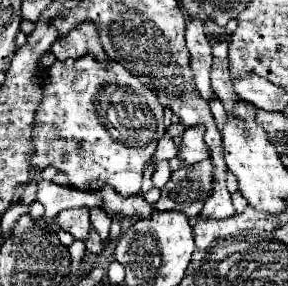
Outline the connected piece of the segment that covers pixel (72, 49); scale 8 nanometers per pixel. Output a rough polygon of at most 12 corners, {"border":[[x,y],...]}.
{"border":[[92,21],[58,37],[50,51],[58,61],[94,53],[108,59]]}

